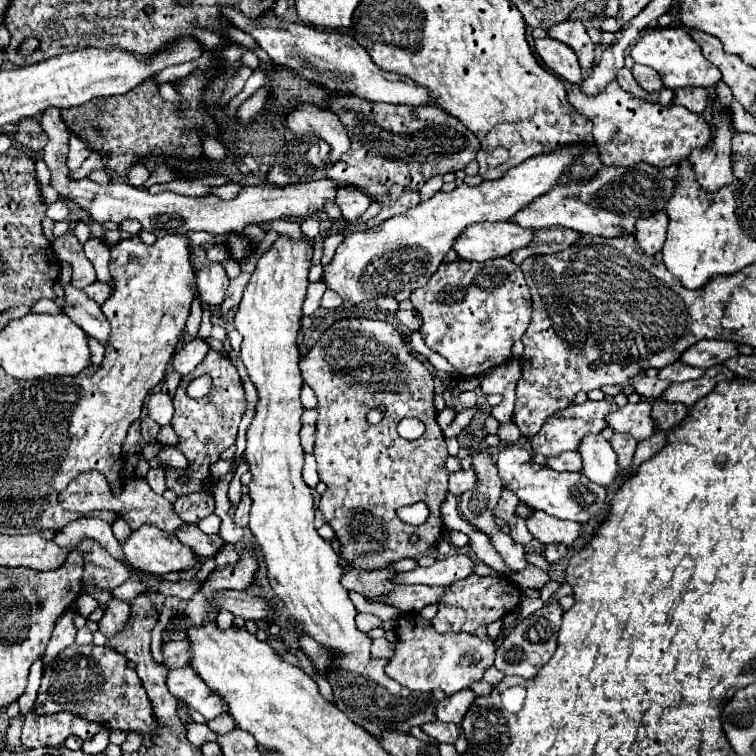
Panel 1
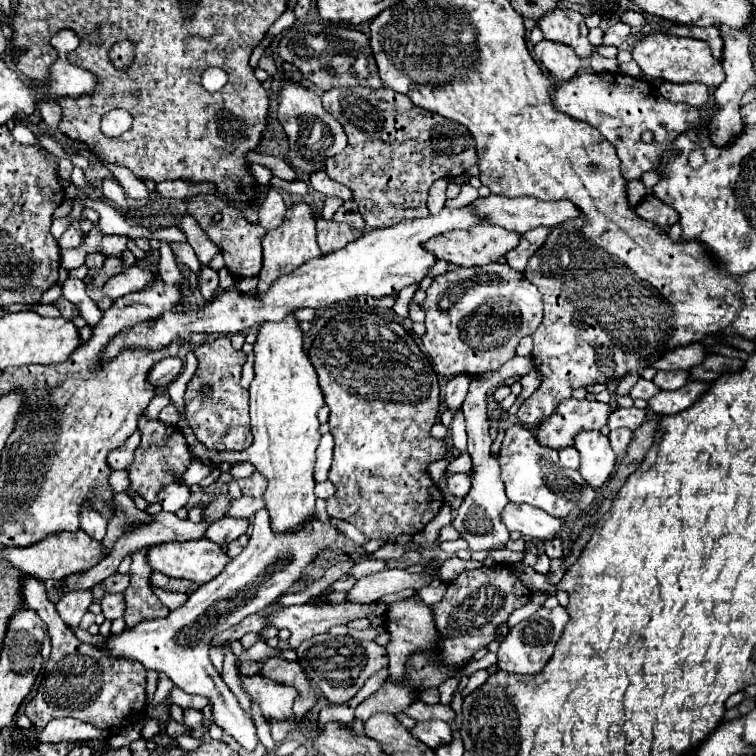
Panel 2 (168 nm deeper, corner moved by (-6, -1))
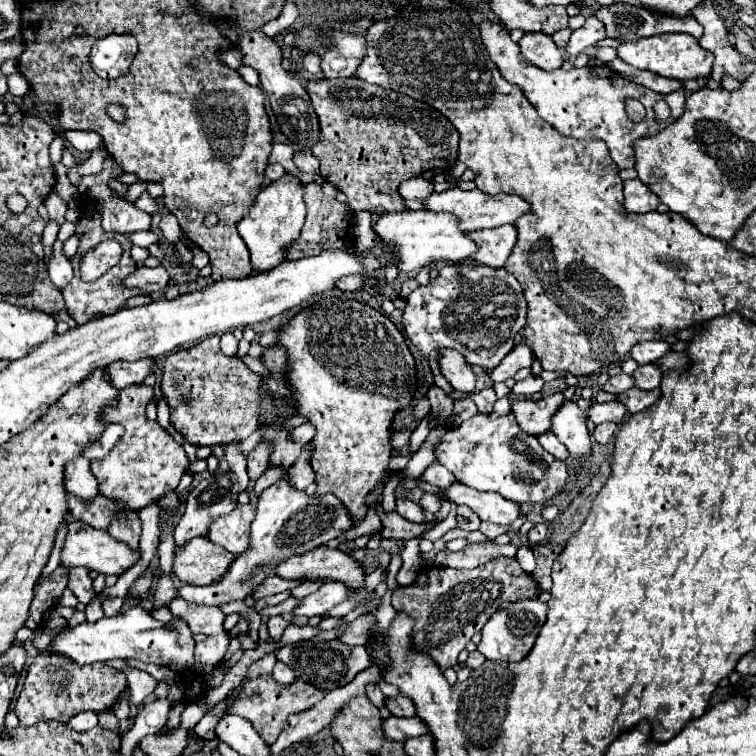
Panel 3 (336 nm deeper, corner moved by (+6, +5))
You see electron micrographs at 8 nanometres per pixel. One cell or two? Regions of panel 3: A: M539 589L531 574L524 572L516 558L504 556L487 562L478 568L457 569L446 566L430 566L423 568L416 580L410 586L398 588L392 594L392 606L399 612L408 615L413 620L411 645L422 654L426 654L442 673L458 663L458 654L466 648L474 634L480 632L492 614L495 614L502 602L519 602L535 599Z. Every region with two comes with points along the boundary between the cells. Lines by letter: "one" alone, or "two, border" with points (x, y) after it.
A: one

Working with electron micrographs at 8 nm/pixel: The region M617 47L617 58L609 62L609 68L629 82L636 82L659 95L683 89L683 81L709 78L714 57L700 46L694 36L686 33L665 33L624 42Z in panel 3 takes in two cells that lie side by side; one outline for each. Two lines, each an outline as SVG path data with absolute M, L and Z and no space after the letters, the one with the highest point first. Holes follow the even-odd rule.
M686 33L658 34L619 45L617 57L629 66L634 66L639 70L649 70L677 81L696 81L699 78L709 78L714 63L712 53L702 48L697 38Z
M618 57L609 62L608 65L610 69L620 74L620 77L628 79L629 82L636 82L639 86L644 86L644 88L648 88L659 95L670 94L683 89L683 81L665 78L649 70L639 70L634 66L629 66Z

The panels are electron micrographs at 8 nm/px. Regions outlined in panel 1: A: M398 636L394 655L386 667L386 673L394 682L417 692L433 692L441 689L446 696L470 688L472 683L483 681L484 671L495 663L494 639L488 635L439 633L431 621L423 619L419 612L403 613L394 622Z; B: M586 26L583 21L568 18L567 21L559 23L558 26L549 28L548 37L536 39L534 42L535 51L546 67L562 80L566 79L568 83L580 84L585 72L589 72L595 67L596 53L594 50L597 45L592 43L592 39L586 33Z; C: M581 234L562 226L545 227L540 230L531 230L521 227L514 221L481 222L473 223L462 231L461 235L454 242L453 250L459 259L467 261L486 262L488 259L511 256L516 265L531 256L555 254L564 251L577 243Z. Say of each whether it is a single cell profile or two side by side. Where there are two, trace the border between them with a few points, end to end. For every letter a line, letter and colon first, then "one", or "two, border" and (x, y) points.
A: one
B: two, border (548, 36), (565, 43), (577, 57), (578, 66), (584, 72)
C: two, border (535, 230), (530, 242), (525, 246), (517, 248), (511, 255)

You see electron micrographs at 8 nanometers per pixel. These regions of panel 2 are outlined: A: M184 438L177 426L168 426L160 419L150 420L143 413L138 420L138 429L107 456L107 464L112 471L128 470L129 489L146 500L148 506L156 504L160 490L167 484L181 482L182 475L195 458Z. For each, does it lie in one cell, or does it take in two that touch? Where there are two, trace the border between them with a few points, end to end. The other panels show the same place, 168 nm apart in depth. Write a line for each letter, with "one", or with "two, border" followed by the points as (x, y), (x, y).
A: two, border (138, 429), (140, 441), (133, 452), (132, 459), (126, 465), (126, 469)

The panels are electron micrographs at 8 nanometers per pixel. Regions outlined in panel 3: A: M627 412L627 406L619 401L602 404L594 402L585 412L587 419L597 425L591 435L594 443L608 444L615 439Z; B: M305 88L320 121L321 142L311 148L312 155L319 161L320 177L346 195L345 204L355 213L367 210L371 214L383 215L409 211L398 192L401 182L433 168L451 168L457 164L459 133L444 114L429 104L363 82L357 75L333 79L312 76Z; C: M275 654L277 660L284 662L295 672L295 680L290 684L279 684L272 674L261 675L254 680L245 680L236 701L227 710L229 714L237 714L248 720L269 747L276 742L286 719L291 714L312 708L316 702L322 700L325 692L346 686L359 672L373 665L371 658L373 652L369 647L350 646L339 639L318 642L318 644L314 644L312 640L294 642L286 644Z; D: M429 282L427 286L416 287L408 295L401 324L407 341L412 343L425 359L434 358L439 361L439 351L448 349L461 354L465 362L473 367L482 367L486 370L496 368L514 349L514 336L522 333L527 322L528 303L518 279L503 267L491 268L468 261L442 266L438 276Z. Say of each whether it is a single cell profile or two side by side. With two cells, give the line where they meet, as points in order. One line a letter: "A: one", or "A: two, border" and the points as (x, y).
A: two, border (596, 424), (603, 421), (614, 421), (619, 426)
B: one
C: two, border (295, 677), (312, 683), (324, 692)
D: one

